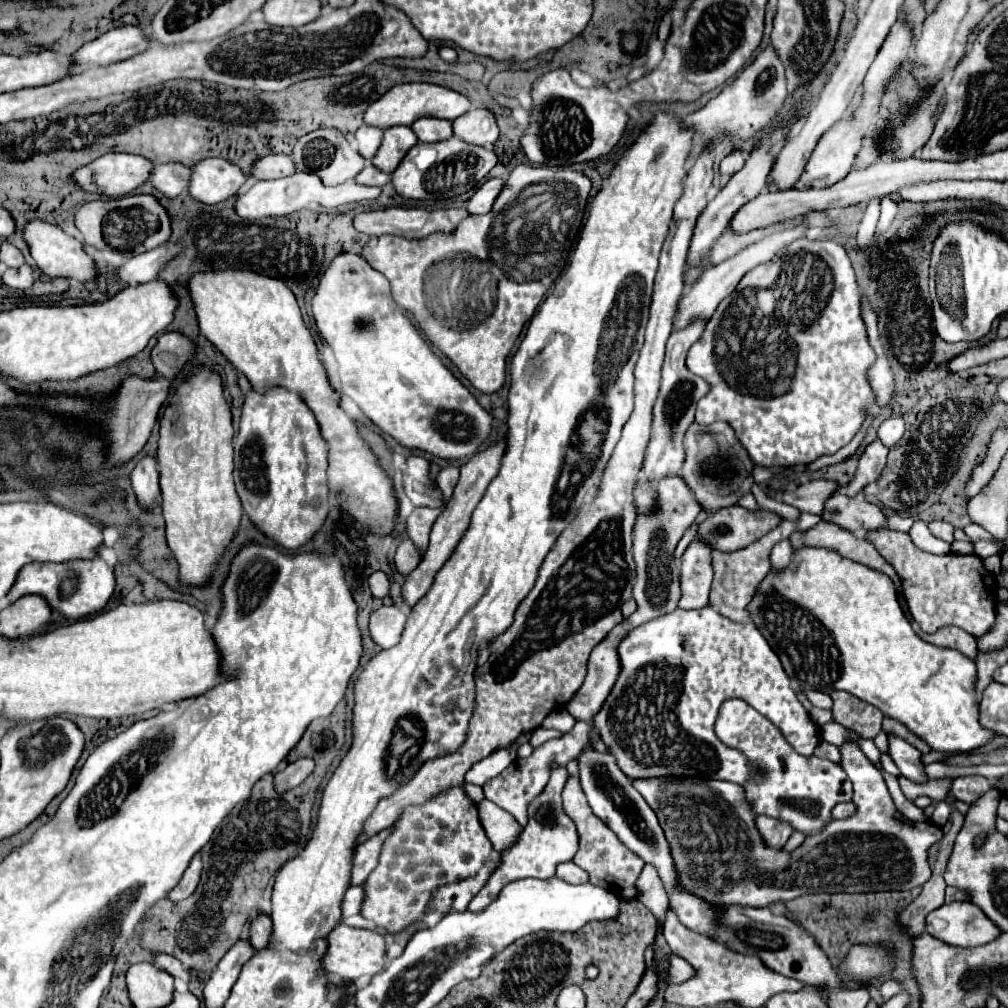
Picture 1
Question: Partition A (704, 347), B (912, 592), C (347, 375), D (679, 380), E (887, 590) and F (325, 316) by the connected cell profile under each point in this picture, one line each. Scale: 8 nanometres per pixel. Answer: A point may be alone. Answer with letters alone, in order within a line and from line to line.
A
B
C F
D
E

